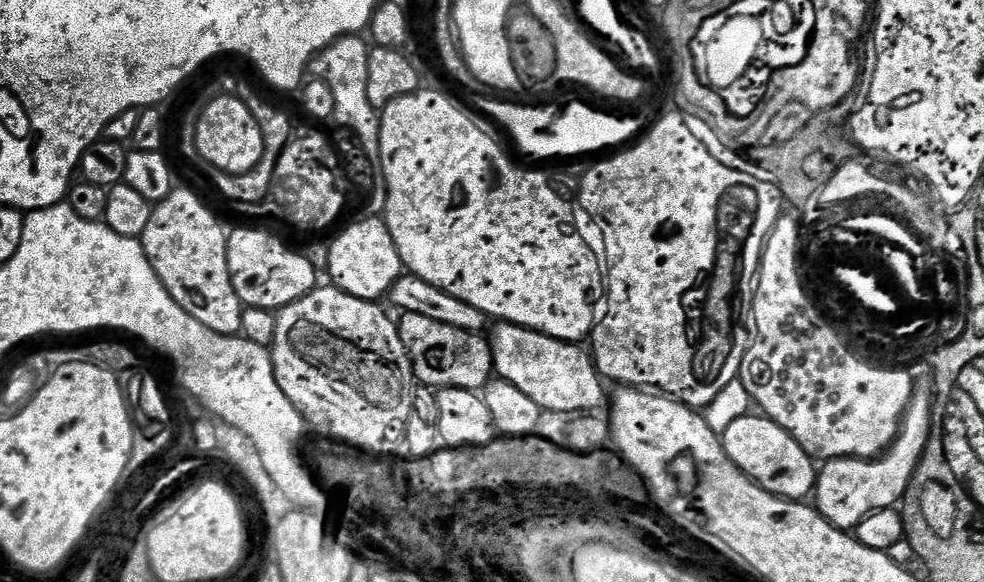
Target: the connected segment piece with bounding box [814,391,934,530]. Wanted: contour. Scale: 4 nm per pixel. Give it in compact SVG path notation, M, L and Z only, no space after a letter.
M917 391L908 404L908 408L904 411L900 435L879 458L853 460L852 457L847 456L841 460L823 461L816 477L816 487L814 489L814 507L816 511L826 517L836 528L856 530L866 517L874 515L875 512L895 509L903 501L904 492L910 486L914 470L928 445L928 437L934 428L932 407L933 397L927 391L926 393Z

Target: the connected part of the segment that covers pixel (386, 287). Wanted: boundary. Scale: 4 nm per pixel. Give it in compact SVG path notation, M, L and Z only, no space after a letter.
M363 219L354 221L345 232L338 233L336 241L329 246L328 276L332 279L329 281L346 294L376 302L381 299L379 296L387 297L391 293L406 269L383 219Z

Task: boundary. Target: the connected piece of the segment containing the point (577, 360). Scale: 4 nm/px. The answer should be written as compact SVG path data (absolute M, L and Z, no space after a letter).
M500 322L493 330L490 343L495 375L517 386L522 394L533 399L541 411L572 416L595 413L598 410L595 408L600 408L603 404L605 407L605 381L596 371L591 355L585 349L583 352L579 343L556 339L517 324Z

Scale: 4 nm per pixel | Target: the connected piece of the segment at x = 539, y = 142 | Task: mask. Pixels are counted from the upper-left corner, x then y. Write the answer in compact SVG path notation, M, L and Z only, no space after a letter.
M579 91L569 92L572 93L568 96L568 108L562 109L557 116L540 108L523 108L520 104L503 104L500 100L488 100L484 108L516 139L517 146L526 155L537 156L540 160L556 160L559 156L576 158L610 148L615 143L622 146L635 139L641 131L638 119L615 117L594 110L580 102Z

